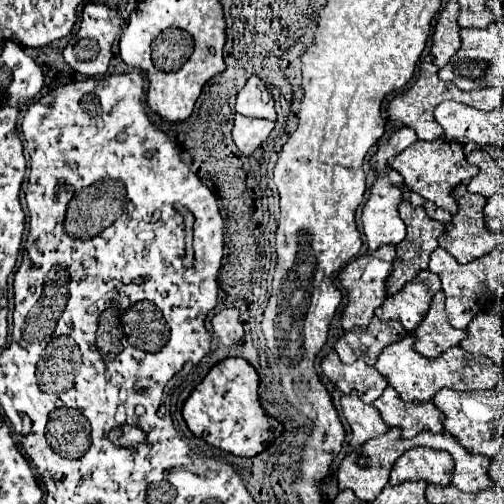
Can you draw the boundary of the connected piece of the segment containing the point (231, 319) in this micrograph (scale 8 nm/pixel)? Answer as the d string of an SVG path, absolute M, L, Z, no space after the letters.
M227 307L219 313L215 313L215 317L211 319L211 325L213 325L213 333L219 337L219 341L225 347L241 341L241 337L243 337L243 325L239 321L239 309L235 309L235 307Z

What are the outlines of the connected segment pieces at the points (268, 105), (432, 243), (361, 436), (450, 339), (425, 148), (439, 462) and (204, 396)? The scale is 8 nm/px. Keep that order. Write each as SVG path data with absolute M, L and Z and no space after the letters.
M257 75L249 77L245 87L237 93L237 101L235 101L235 109L239 115L261 117L269 121L277 119L273 105L275 101L273 101L271 91L265 87L265 83Z
M403 201L403 203L399 205L399 215L401 215L401 219L403 219L405 225L407 225L407 237L397 245L397 257L395 257L395 261L393 261L393 271L391 271L391 277L387 279L387 295L397 293L397 291L399 291L407 281L411 281L421 269L427 269L427 265L429 265L429 255L439 247L437 239L439 239L439 235L443 235L443 231L445 231L445 225L443 225L443 223L439 223L439 221L427 217L427 213L425 213L423 207L415 207L415 205L411 205L409 201Z
M355 391L341 397L341 409L343 409L347 423L351 425L353 447L361 447L367 439L383 435L389 429L387 423L383 423L383 417L379 415L379 411L375 411L373 405L363 403L355 395Z
M439 291L433 295L427 317L425 321L419 323L415 335L417 335L415 349L425 357L437 357L449 347L459 345L467 337L467 331L459 331L451 327L445 313L445 295L443 291Z
M441 137L435 141L415 141L409 149L401 151L395 159L391 159L391 167L403 175L403 179L411 191L433 201L437 207L447 209L449 213L457 211L455 197L451 195L453 187L457 183L469 181L471 177L477 175L477 167L467 163L467 159L465 159L463 145L455 143L455 141L451 141L451 143L443 141Z
M415 447L415 449L405 451L395 461L389 483L397 485L405 479L411 479L411 481L423 479L427 483L449 485L451 471L453 471L453 459L451 459L451 455L447 455L447 451Z
M227 357L211 367L205 379L193 389L183 405L183 419L189 431L205 443L239 457L259 455L273 439L273 423L259 405L257 371L241 357Z

